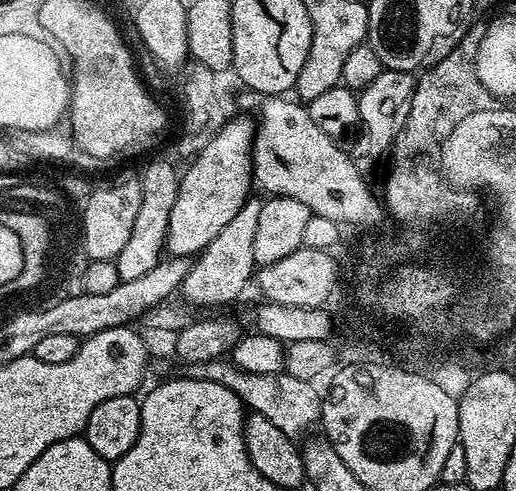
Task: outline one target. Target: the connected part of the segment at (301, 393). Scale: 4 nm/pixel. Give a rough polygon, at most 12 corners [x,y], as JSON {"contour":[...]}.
{"contour":[[231,359],[191,366],[251,412],[299,438],[320,421],[322,397],[289,373],[255,374]]}

